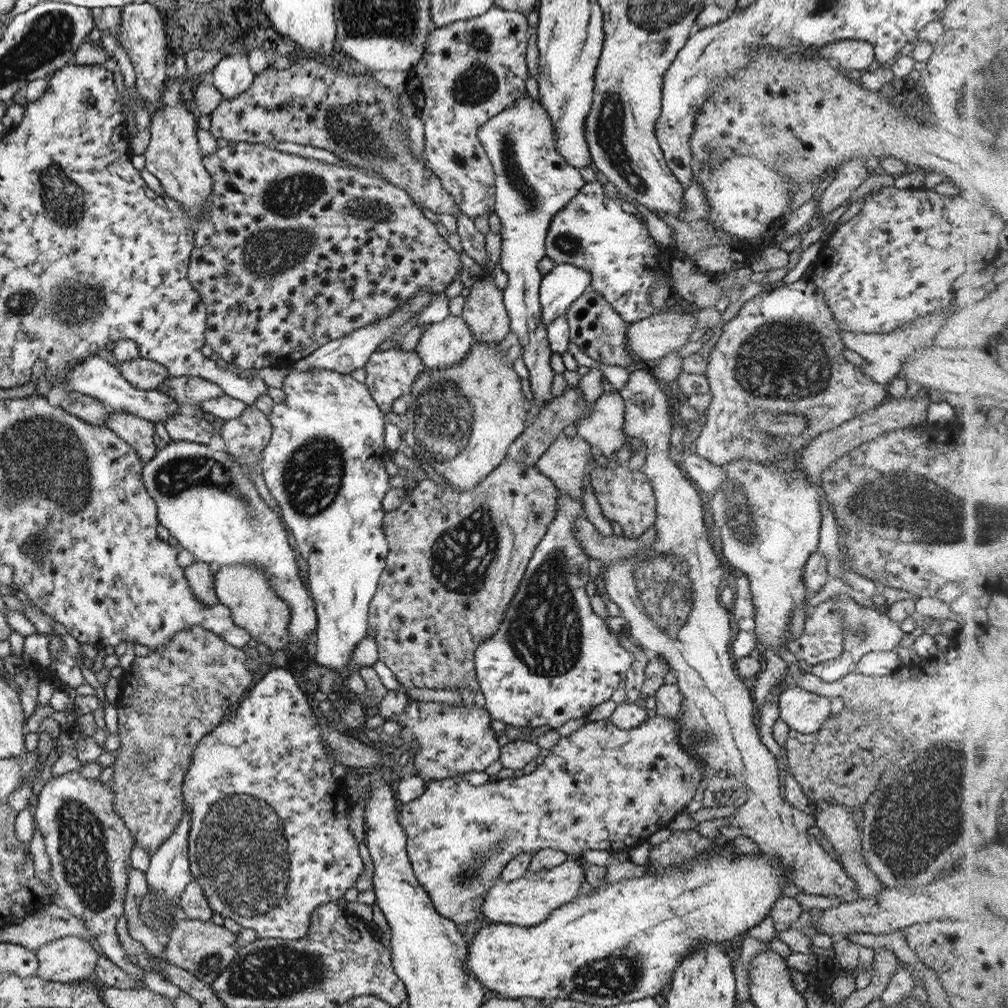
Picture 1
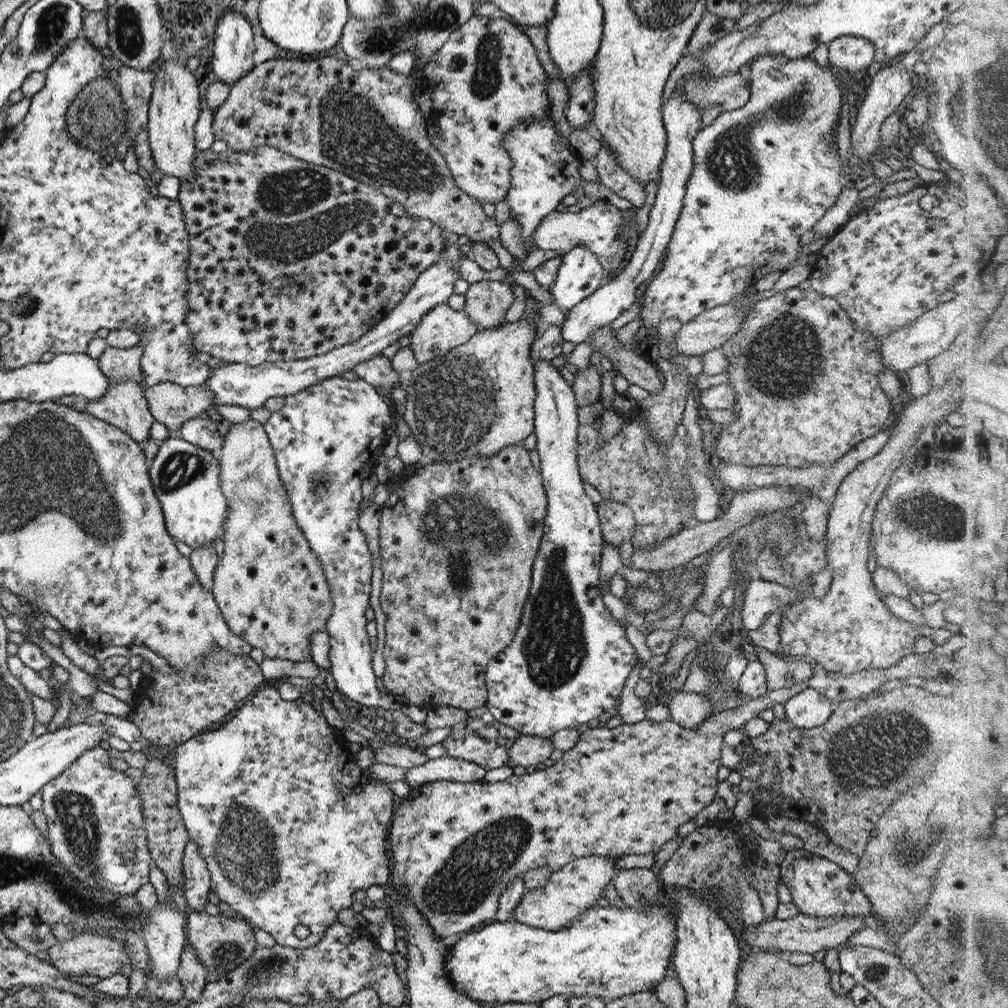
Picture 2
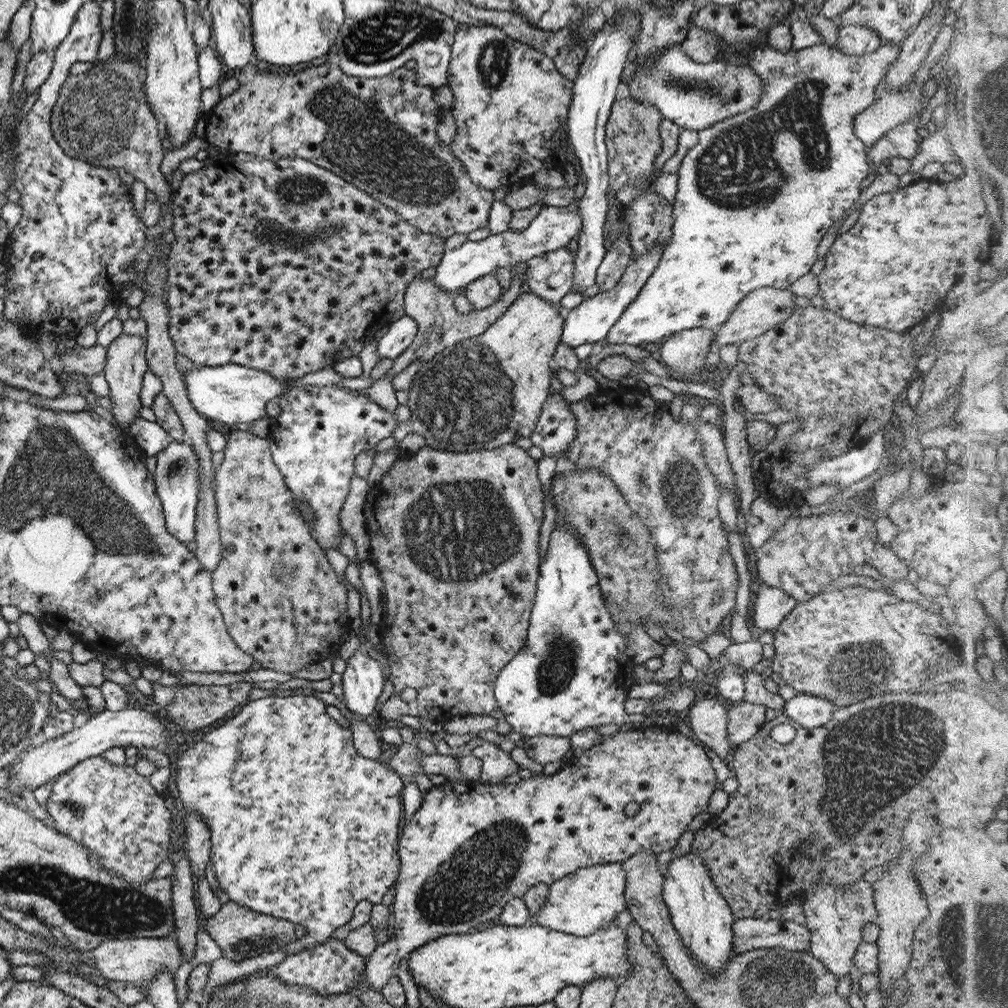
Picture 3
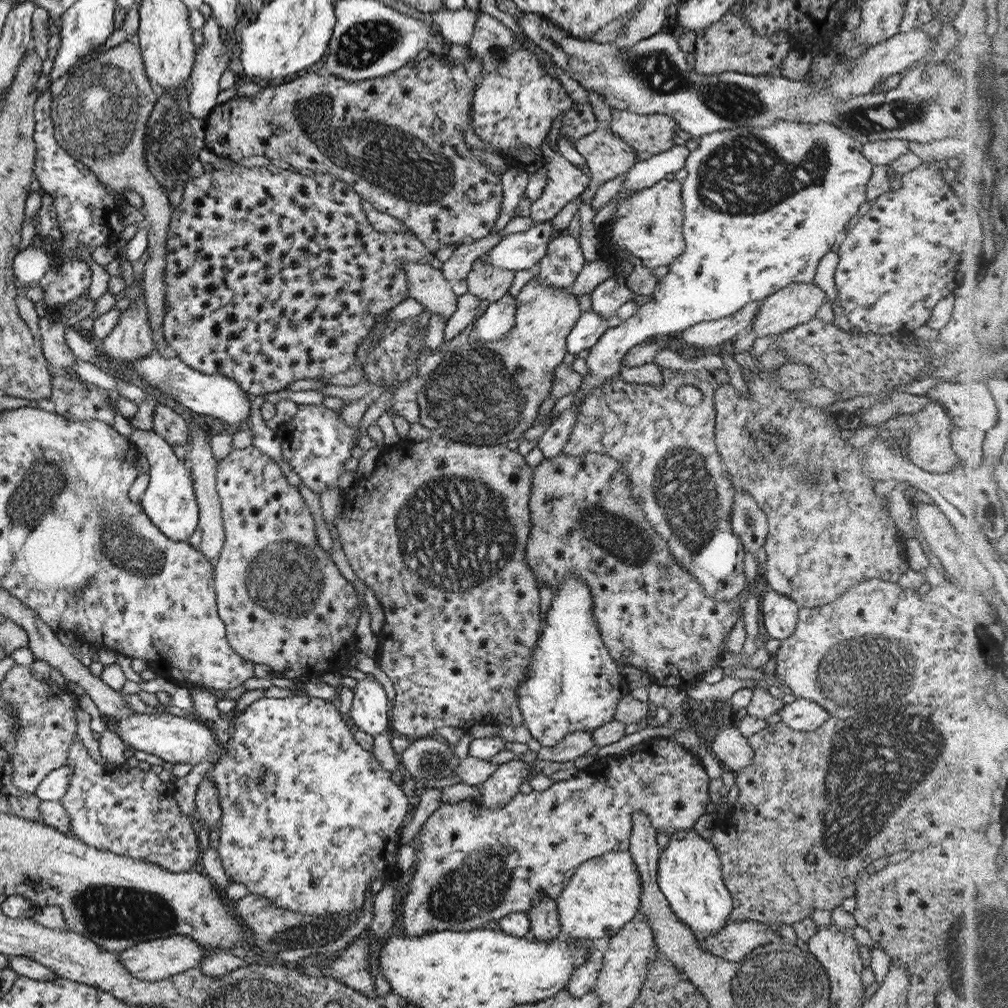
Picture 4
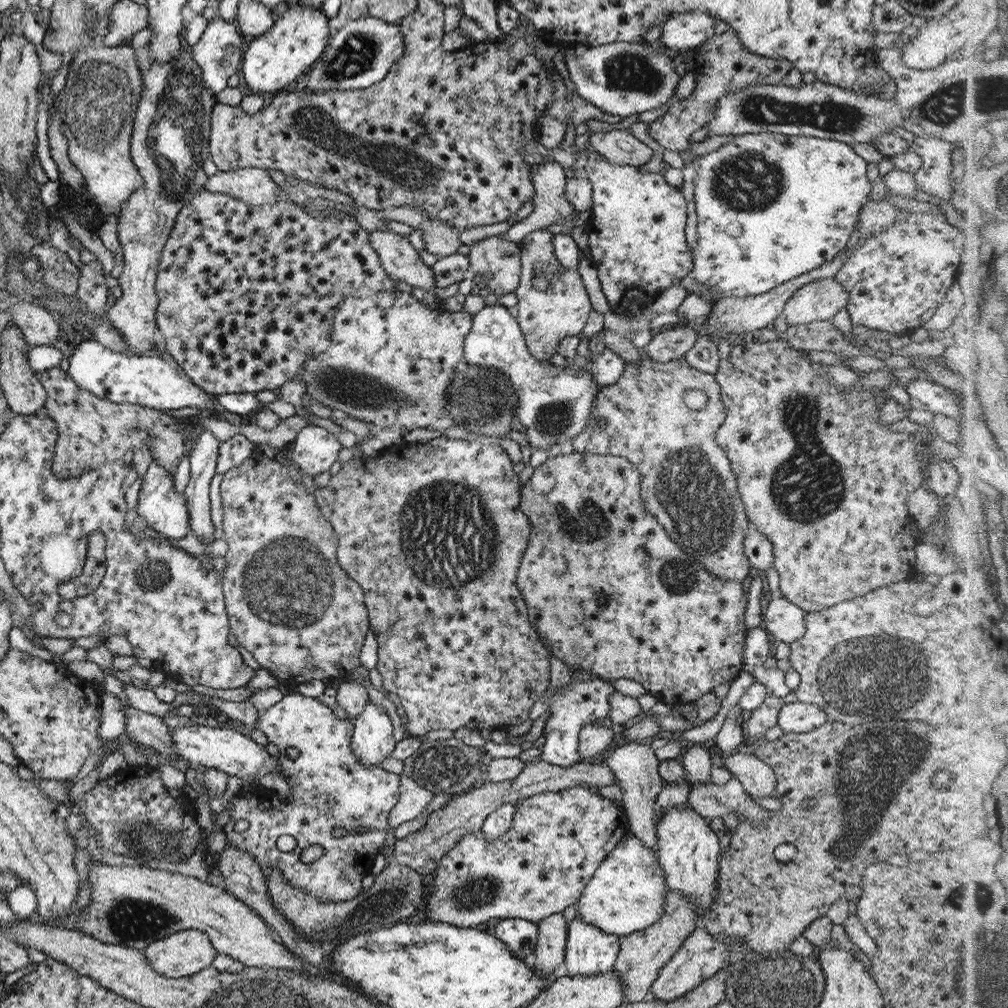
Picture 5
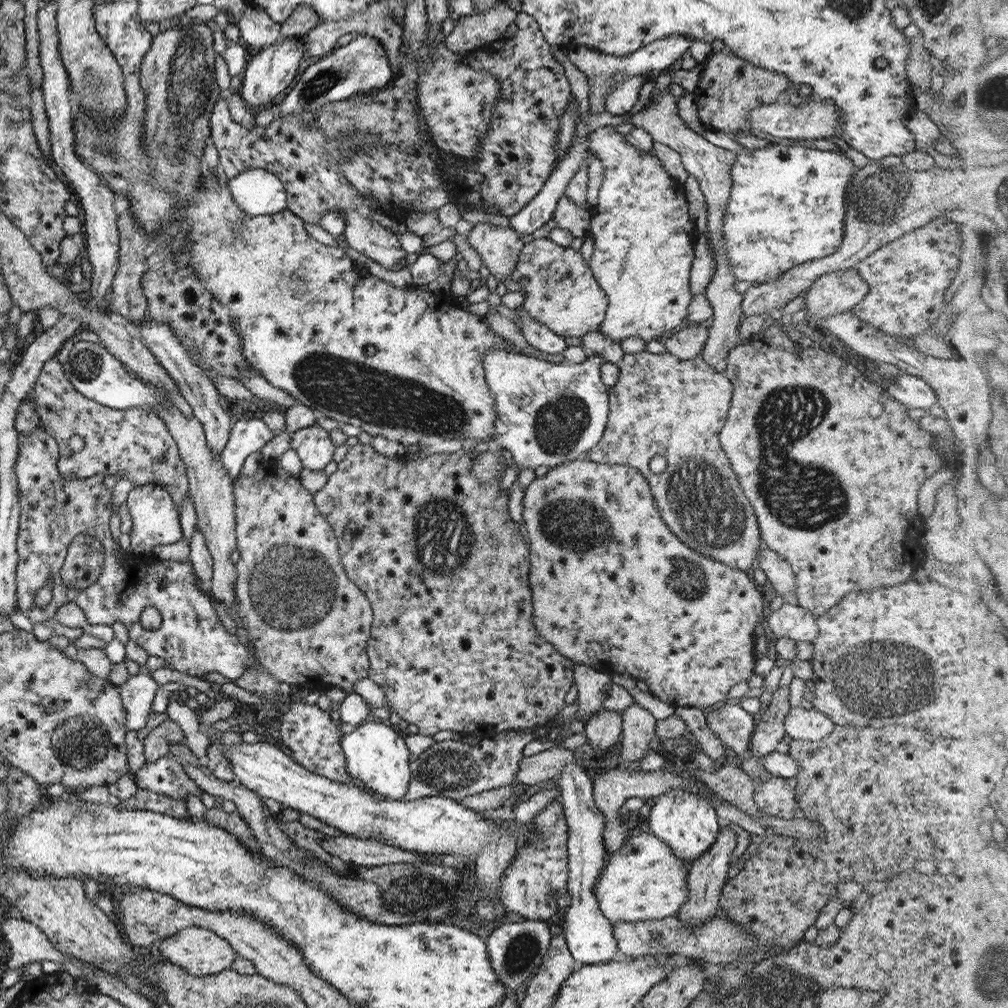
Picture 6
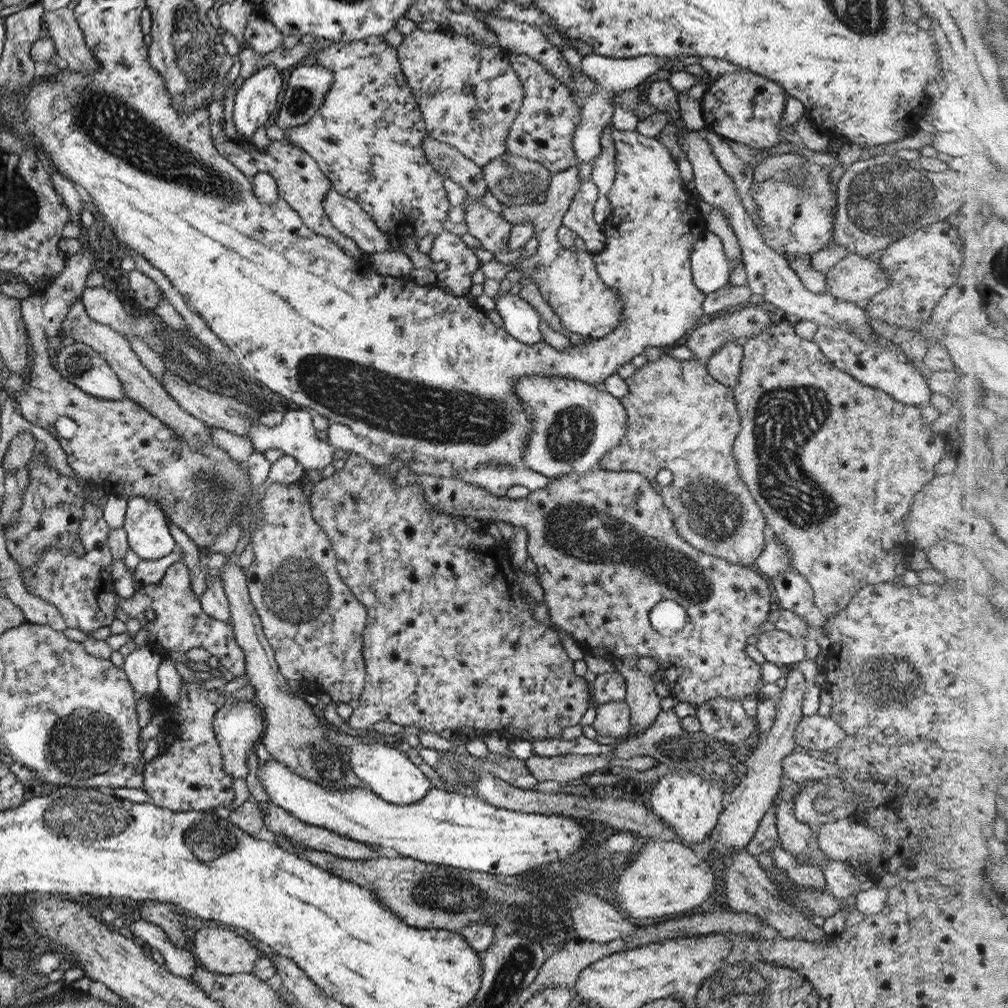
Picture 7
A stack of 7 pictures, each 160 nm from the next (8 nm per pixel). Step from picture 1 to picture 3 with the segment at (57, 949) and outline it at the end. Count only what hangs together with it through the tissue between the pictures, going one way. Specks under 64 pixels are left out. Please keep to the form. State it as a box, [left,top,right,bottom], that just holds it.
[92,937,182,985]

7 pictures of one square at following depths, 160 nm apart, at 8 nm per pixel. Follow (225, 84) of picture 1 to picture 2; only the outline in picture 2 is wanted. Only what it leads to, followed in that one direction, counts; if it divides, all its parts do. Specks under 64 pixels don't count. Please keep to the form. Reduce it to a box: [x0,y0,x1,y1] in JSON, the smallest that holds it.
[211,11,253,85]

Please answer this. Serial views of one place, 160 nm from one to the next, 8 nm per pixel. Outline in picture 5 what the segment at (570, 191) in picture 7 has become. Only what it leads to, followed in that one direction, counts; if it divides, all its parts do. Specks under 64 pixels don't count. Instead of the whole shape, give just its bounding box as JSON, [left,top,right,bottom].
[514,228,592,363]

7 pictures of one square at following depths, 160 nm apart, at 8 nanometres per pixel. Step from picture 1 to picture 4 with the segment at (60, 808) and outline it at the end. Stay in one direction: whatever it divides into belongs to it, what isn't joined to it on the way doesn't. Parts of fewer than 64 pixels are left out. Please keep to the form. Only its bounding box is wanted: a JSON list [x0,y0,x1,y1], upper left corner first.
[59,737,201,873]

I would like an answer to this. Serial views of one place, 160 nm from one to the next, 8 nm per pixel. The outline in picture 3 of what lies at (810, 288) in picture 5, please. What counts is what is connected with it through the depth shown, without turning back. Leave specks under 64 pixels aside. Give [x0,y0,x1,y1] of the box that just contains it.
[712,287,796,347]

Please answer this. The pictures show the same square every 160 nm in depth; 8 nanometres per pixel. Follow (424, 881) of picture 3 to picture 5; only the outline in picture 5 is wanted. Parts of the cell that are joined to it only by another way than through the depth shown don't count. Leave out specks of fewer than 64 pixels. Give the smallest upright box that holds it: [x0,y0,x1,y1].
[419,785,628,928]

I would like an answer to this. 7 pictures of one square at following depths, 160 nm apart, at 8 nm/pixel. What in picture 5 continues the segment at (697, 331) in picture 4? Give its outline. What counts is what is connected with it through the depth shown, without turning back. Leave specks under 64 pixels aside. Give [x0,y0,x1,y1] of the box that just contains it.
[695,251,849,337]

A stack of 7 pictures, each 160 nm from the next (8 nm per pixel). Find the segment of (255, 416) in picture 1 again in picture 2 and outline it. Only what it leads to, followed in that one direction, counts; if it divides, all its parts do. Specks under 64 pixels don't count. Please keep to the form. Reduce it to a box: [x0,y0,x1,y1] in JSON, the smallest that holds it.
[210,418,331,662]

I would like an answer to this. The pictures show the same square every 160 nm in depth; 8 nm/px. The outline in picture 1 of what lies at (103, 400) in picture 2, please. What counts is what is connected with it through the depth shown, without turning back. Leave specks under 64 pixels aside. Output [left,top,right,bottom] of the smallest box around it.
[103,410,157,464]

